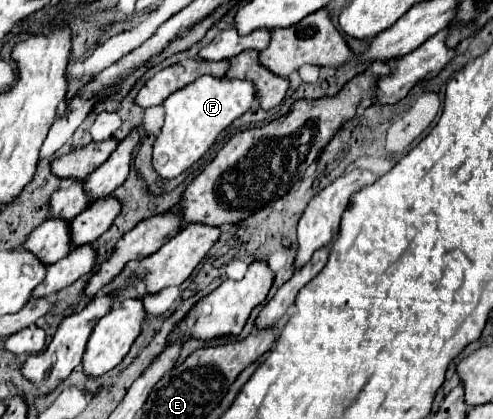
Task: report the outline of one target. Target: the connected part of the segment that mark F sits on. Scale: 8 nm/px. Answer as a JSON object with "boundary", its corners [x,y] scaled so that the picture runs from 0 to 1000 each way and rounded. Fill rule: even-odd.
{"boundary":[[[410,179],[373,212],[349,222],[333,241],[337,284],[312,341],[312,403],[333,427],[353,427],[389,399],[438,337],[438,327],[467,303],[483,279],[523,246],[519,203],[499,189],[462,189]]]}

